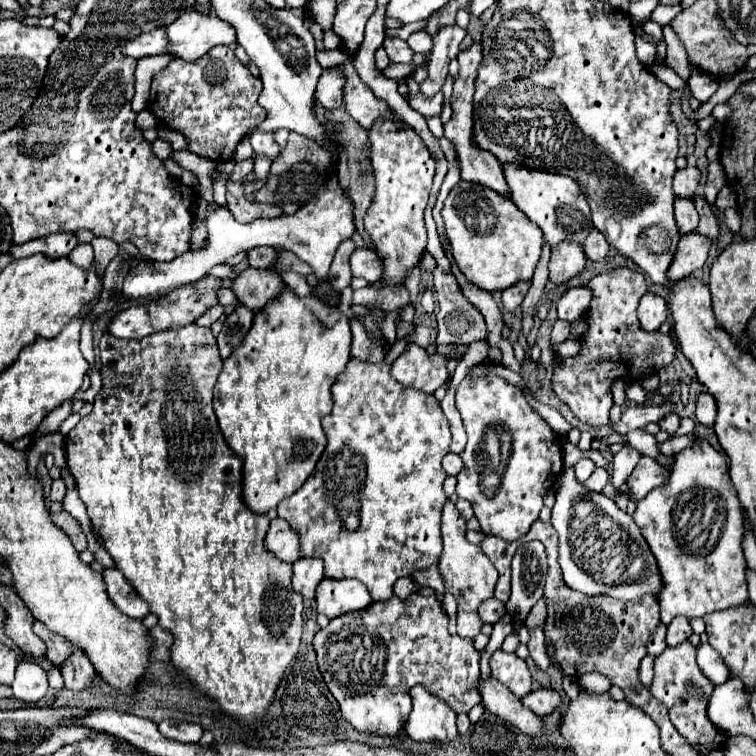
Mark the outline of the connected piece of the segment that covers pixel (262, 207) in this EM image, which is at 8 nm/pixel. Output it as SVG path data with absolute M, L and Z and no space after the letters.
M227 180L227 208L231 210L231 214L235 214L237 222L247 224L249 220L257 220L257 218L275 218L281 216L283 210L279 210L277 206L269 206L269 204L259 204L259 202L249 202L243 194L243 188L239 182L231 182Z

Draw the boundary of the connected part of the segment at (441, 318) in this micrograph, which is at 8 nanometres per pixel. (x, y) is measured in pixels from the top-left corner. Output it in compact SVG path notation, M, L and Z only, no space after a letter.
M435 266L433 286L439 302L437 344L471 344L475 340L485 340L485 320L465 298L457 278Z

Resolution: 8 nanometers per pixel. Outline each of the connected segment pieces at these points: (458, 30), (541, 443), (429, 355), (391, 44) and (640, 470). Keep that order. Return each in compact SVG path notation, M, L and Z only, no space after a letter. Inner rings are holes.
M441 26L439 28L439 34L435 34L435 38L433 38L429 74L419 84L421 94L433 96L441 90L443 80L447 76L447 66L459 54L459 44L465 36L467 36L467 30L461 26Z
M495 374L465 376L465 380L457 386L455 404L467 432L467 448L461 454L463 470L457 474L457 494L459 498L465 498L473 504L475 518L479 520L485 534L509 542L519 540L539 518L545 492L557 482L559 474L563 472L561 438L529 406L517 386ZM489 426L495 428L500 441L500 453L510 453L507 466L501 474L501 482L493 490L487 490L481 484L481 472L477 466L481 436L489 432Z
M409 344L407 350L393 362L391 374L403 386L433 394L447 382L447 356Z
M385 38L383 48L385 48L391 62L405 64L405 62L413 60L413 50L407 46L407 42L403 42L399 38Z
M641 456L637 468L633 470L633 474L627 478L627 484L633 488L631 498L637 502L641 500L651 488L665 484L669 478L669 470L659 466L653 458Z

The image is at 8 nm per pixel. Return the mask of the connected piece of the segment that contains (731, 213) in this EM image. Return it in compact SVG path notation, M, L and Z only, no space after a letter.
M728 208L723 213L724 222L729 230L733 233L738 233L741 227L741 216L737 209Z

